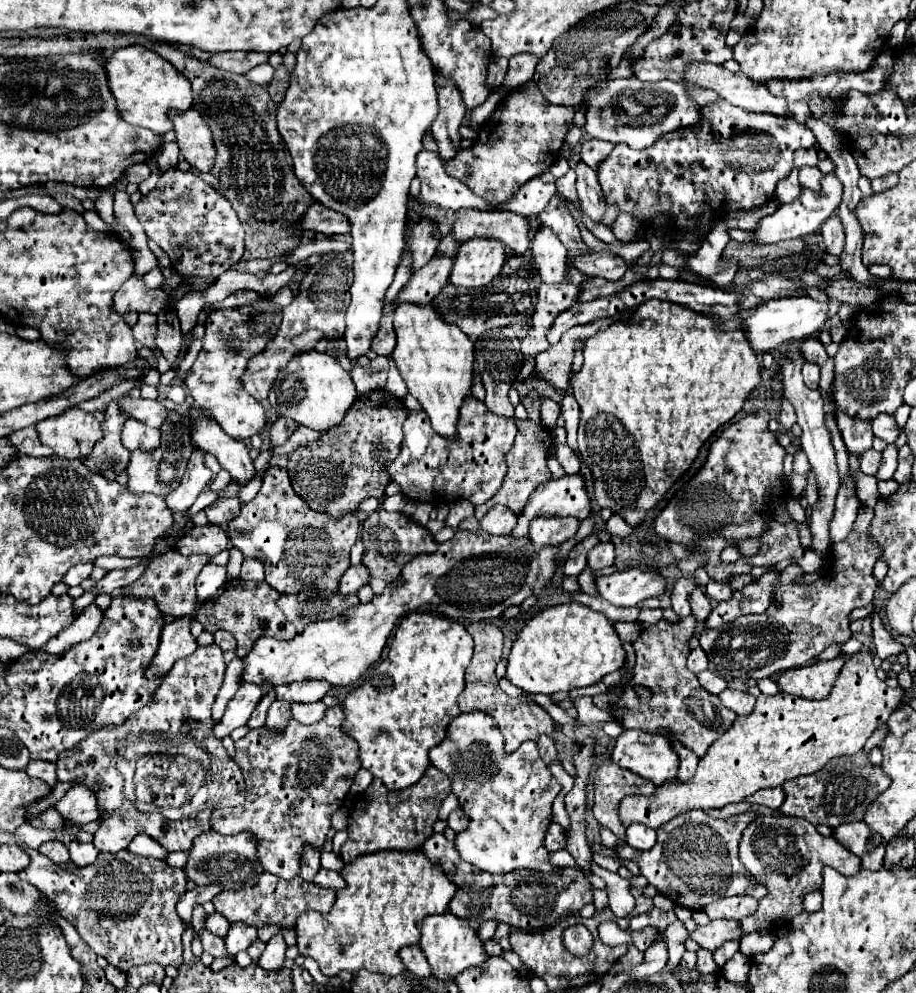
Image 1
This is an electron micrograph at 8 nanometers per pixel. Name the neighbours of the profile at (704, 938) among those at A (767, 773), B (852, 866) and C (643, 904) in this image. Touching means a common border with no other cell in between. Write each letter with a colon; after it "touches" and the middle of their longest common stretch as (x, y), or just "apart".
A: apart
B: touches (741, 926)
C: apart

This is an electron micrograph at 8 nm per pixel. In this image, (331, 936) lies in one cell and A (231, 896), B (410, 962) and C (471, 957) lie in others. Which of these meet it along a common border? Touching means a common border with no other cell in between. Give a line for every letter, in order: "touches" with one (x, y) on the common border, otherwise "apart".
A: touches (316, 911)
B: touches (400, 949)
C: touches (422, 919)

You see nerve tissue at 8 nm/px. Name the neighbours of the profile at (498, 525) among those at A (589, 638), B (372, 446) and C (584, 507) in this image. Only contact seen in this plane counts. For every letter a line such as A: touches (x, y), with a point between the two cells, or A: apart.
A: apart
B: apart
C: touches (514, 525)

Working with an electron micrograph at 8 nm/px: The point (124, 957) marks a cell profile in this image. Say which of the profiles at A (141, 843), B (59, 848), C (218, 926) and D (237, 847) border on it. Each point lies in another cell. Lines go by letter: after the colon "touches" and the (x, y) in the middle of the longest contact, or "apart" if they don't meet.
A: touches (144, 856)
B: touches (47, 857)
C: apart
D: touches (185, 874)

